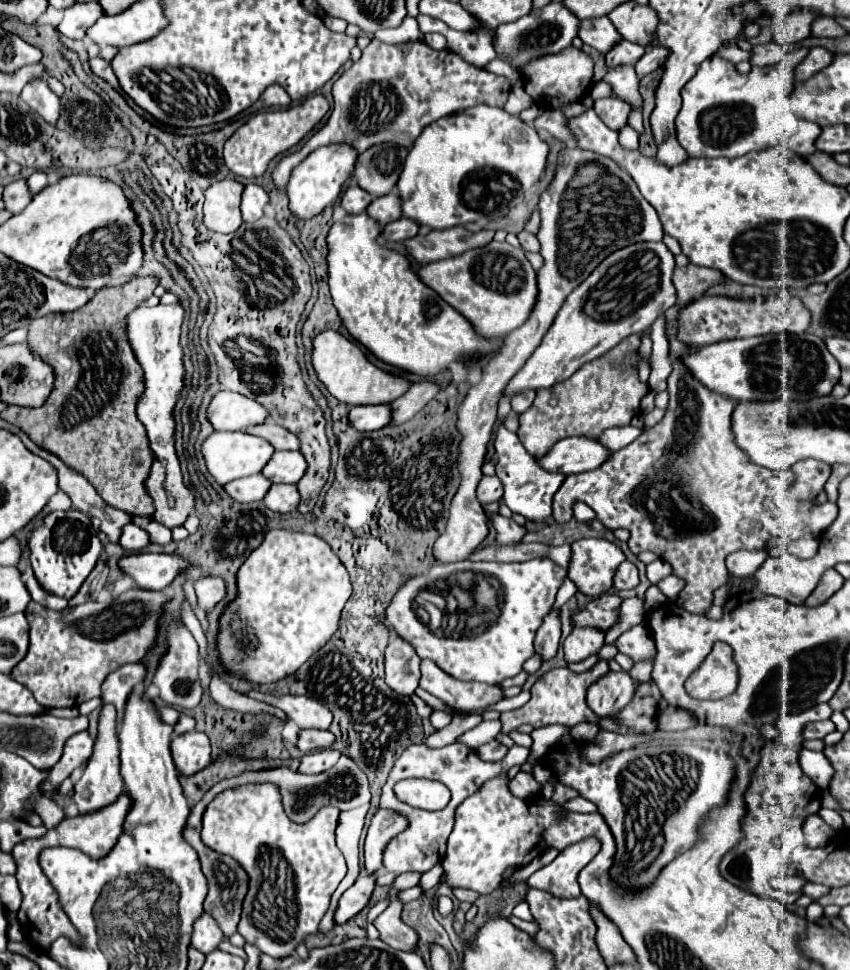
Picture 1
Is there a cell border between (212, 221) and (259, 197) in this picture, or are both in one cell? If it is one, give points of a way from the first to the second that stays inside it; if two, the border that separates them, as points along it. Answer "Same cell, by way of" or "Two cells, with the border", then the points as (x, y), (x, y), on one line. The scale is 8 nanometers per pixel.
Two cells, with the border (243, 222), (241, 212), (241, 198), (242, 193), (245, 189), (245, 183)

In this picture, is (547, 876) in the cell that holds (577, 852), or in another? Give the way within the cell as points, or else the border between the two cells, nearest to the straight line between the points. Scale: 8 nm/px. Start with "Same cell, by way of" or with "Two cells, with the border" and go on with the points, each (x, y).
Same cell, by way of (547, 875)

